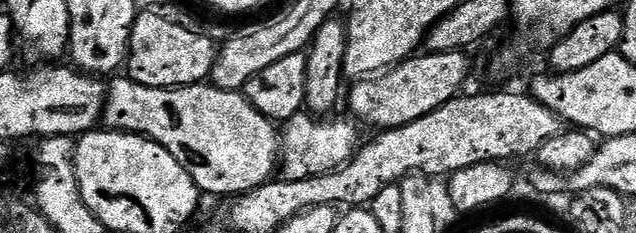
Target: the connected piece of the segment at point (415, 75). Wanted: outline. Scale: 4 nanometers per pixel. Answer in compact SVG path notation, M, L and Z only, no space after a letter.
M465 51L415 54L405 64L399 64L385 74L357 81L351 87L354 89L348 92L353 115L363 125L371 124L374 130L385 130L399 128L408 122L416 122L416 118L424 118L424 114L432 114L432 110L444 106L465 89L462 87L470 76L470 60L466 56L469 55Z

